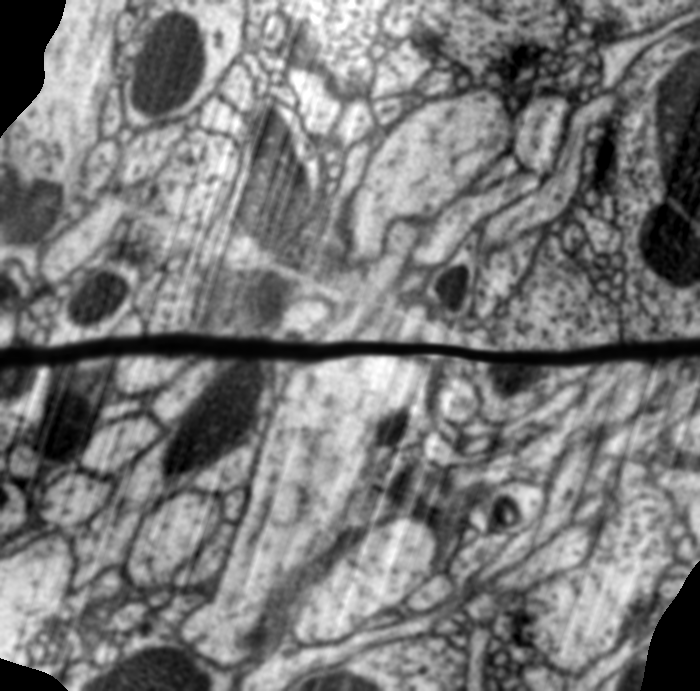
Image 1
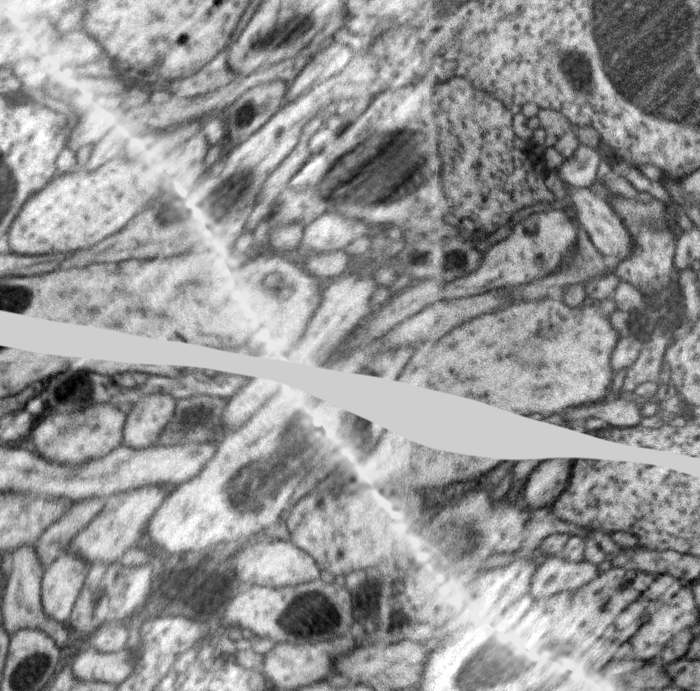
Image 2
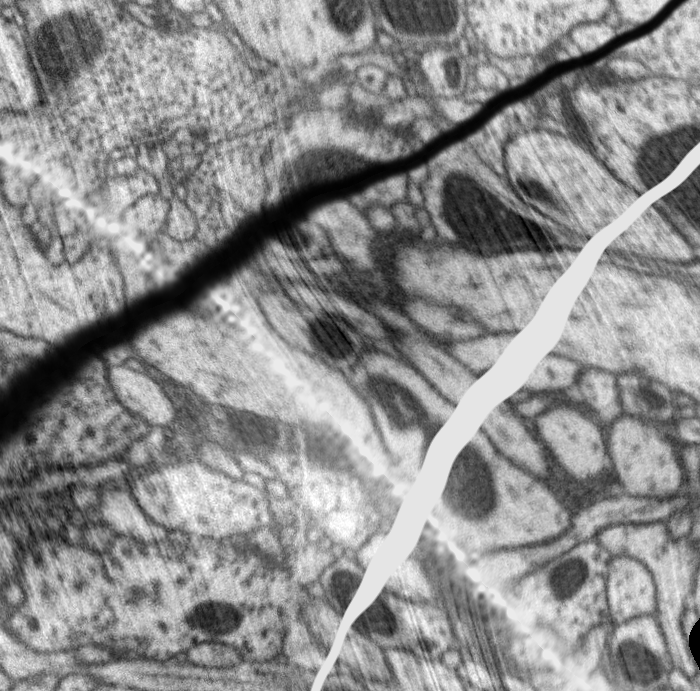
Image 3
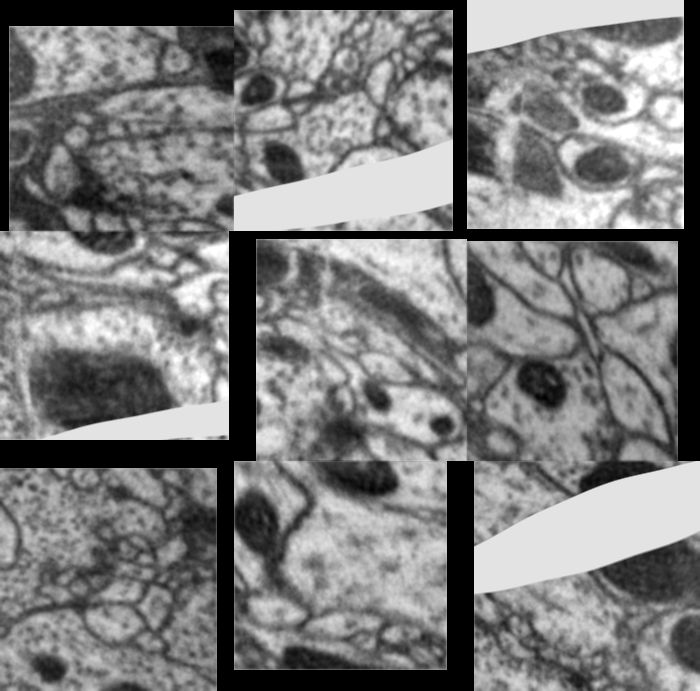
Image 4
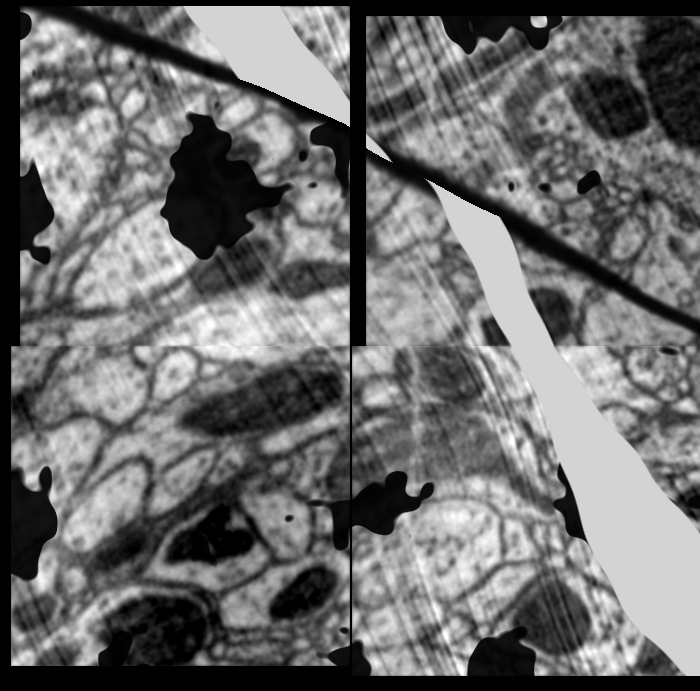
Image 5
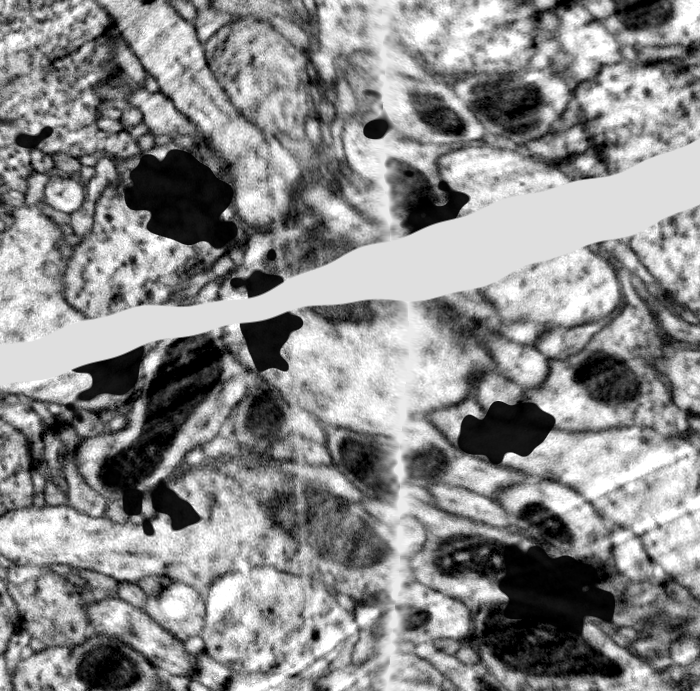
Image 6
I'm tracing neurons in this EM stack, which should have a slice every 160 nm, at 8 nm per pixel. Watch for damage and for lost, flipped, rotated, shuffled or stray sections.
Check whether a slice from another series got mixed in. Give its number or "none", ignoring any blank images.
none

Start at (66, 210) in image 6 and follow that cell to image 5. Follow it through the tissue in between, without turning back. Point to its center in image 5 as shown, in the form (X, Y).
(631, 234)

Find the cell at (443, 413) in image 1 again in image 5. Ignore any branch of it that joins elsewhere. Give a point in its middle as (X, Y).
(317, 202)

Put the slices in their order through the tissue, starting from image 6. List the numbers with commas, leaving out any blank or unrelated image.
6, 5, 1, 2, 3, 4

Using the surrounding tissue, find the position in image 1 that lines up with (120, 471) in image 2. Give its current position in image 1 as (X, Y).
(138, 490)

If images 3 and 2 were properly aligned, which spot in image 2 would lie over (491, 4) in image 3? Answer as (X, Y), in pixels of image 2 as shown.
(192, 26)

